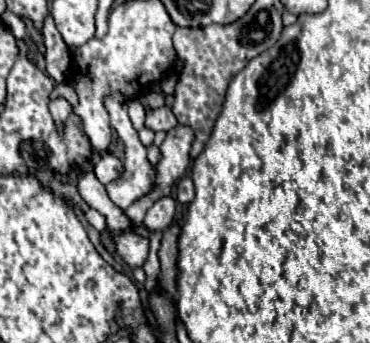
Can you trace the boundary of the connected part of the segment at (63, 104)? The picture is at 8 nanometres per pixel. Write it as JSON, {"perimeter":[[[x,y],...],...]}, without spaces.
{"perimeter":[[[64,97],[50,99],[50,113],[52,113],[52,117],[56,119],[56,123],[62,125],[62,123],[66,121],[66,117],[72,113],[72,105],[70,105]]]}

